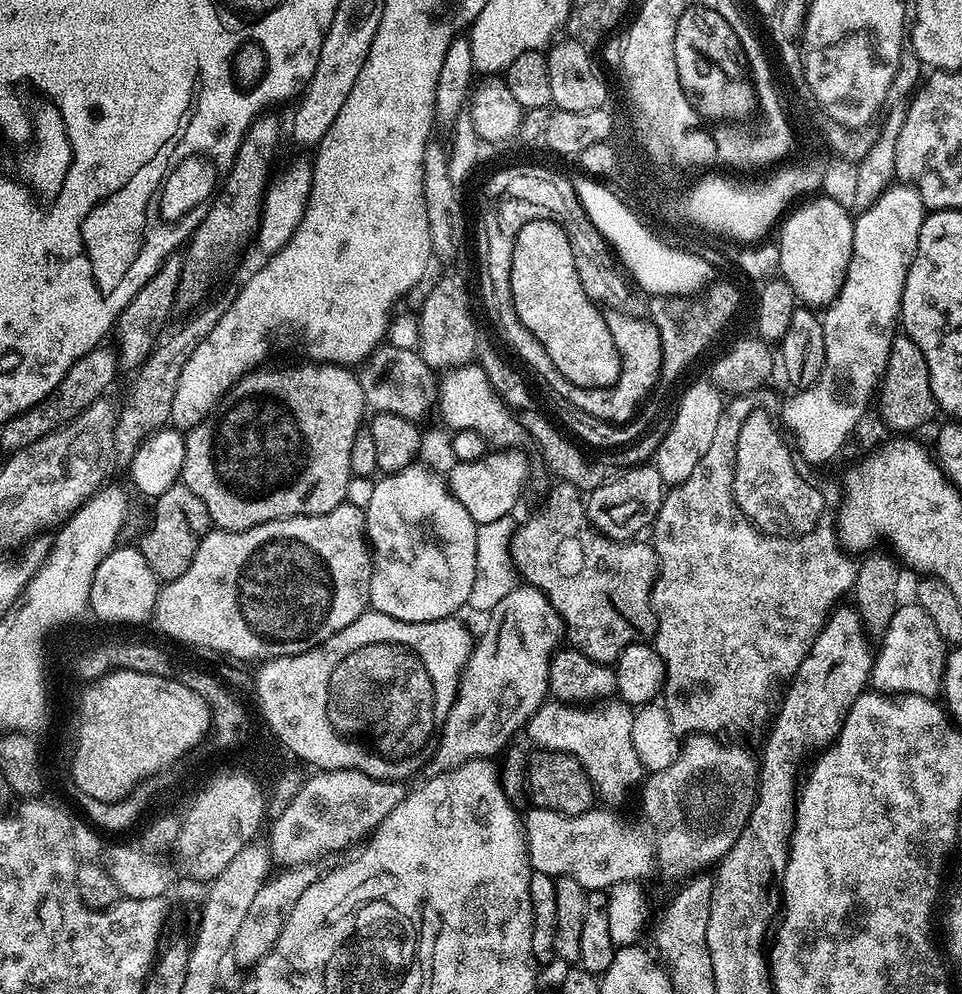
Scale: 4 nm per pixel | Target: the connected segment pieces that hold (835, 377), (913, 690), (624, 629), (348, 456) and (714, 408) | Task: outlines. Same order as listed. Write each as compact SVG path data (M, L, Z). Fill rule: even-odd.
M903 183L891 186L867 209L855 217L852 229L852 257L848 263L848 273L840 287L840 293L831 304L823 309L824 341L826 342L826 362L818 382L808 388L793 391L788 401L784 400L784 424L796 439L795 451L804 461L808 456L824 456L829 462L844 448L844 443L852 436L852 431L860 424L868 403L873 403L878 392L881 376L890 358L892 339L898 334L902 290L906 286L906 274L918 250L918 234L926 209L916 189Z
M915 602L901 603L894 618L890 618L890 626L879 644L880 653L875 653L870 673L870 684L875 691L881 694L929 698L941 695L944 686L946 645L926 610L922 610Z
M556 482L553 484L553 488L548 492L548 497L544 500L544 505L525 524L521 523L517 527L515 534L512 535L512 562L516 565L519 579L525 585L542 590L548 596L548 601L552 603L554 610L560 615L560 619L564 621L567 643L575 648L576 651L586 654L586 658L590 658L599 664L612 666L615 665L616 660L622 654L622 650L626 650L626 646L643 644L655 637L656 611L652 609L652 587L655 586L656 575L660 572L660 559L651 543L644 542L644 544L636 544L640 542L611 540L609 536L604 536L601 532L596 531L592 527L592 523L588 520L586 504L582 499L582 492L568 483Z
M300 363L304 364L297 368L264 366L232 385L218 405L222 418L230 420L222 424L222 451L226 456L187 456L188 479L182 483L206 502L206 510L217 529L241 532L287 516L326 514L345 503L346 486L354 475L354 442L365 423L366 405L360 378L348 366ZM235 432L240 432L240 436L232 440ZM256 454L262 454L264 460L256 460Z
M705 382L705 384L692 384L684 392L684 397L679 398L675 405L675 416L673 424L670 426L669 433L663 438L661 445L658 446L654 457L654 467L657 474L660 475L665 486L673 486L686 482L690 474L694 471L694 466L698 460L706 454L706 450L713 441L714 429L717 427L718 416L722 414L725 401L722 399L722 393L715 384Z

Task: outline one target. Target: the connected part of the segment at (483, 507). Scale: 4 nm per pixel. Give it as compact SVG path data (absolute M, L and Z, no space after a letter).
M492 450L487 453L481 460L474 462L456 462L453 468L446 475L446 485L448 491L452 493L454 498L458 498L458 502L462 502L462 507L466 509L466 514L470 514L470 518L474 518L476 525L482 525L486 522L498 522L498 518L509 515L510 510L520 500L520 491L524 488L526 474L528 472L528 464L522 453L517 450Z

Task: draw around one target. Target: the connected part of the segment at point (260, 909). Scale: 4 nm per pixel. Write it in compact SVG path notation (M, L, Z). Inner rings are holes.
M301 866L299 868L289 868L277 871L277 876L273 875L264 881L258 894L254 896L254 902L250 905L250 910L246 913L246 918L242 921L242 926L238 928L238 934L234 937L231 951L231 959L236 959L242 967L251 969L260 963L262 958L278 942L278 934L302 890L315 882L318 872L315 867Z

